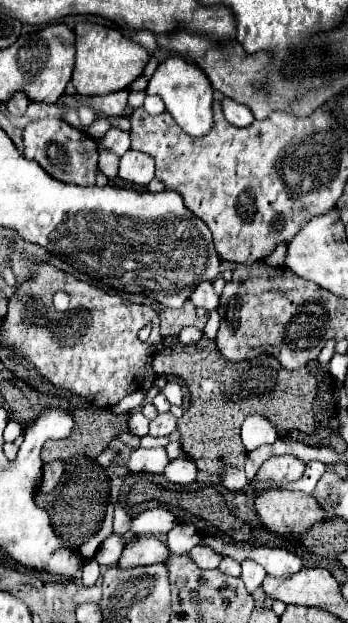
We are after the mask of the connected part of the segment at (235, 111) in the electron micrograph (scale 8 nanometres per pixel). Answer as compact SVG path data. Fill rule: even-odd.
M229 97L223 99L223 113L225 113L225 119L235 127L249 127L255 119L247 105L241 105Z

